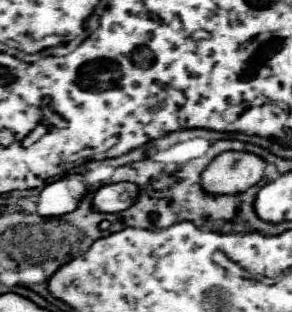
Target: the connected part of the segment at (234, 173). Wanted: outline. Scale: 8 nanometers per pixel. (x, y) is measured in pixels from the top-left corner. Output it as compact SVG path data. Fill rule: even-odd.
M225 152L201 174L201 188L215 196L241 194L263 178L265 162L249 152Z

